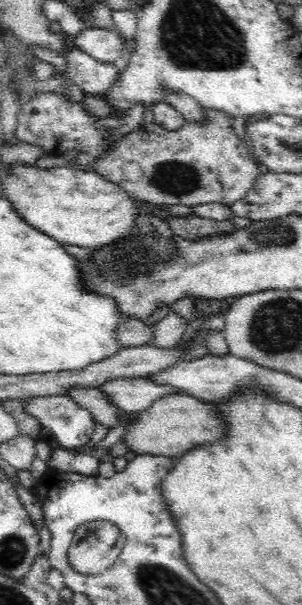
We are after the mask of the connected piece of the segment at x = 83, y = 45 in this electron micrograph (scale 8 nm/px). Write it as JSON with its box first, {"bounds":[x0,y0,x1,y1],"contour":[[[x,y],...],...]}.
{"bounds":[74,27,128,63],"contour":[[[87,27],[75,37],[74,47],[97,61],[113,63],[121,57],[128,42],[113,30],[101,27]]]}

